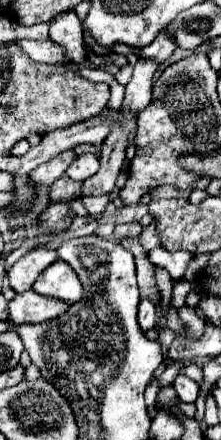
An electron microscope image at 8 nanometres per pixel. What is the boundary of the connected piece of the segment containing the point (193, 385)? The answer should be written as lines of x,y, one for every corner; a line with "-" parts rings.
179,375
175,381
173,381
173,389
177,393
177,397
185,403
195,403
197,395
199,395
199,383
185,377
185,375

